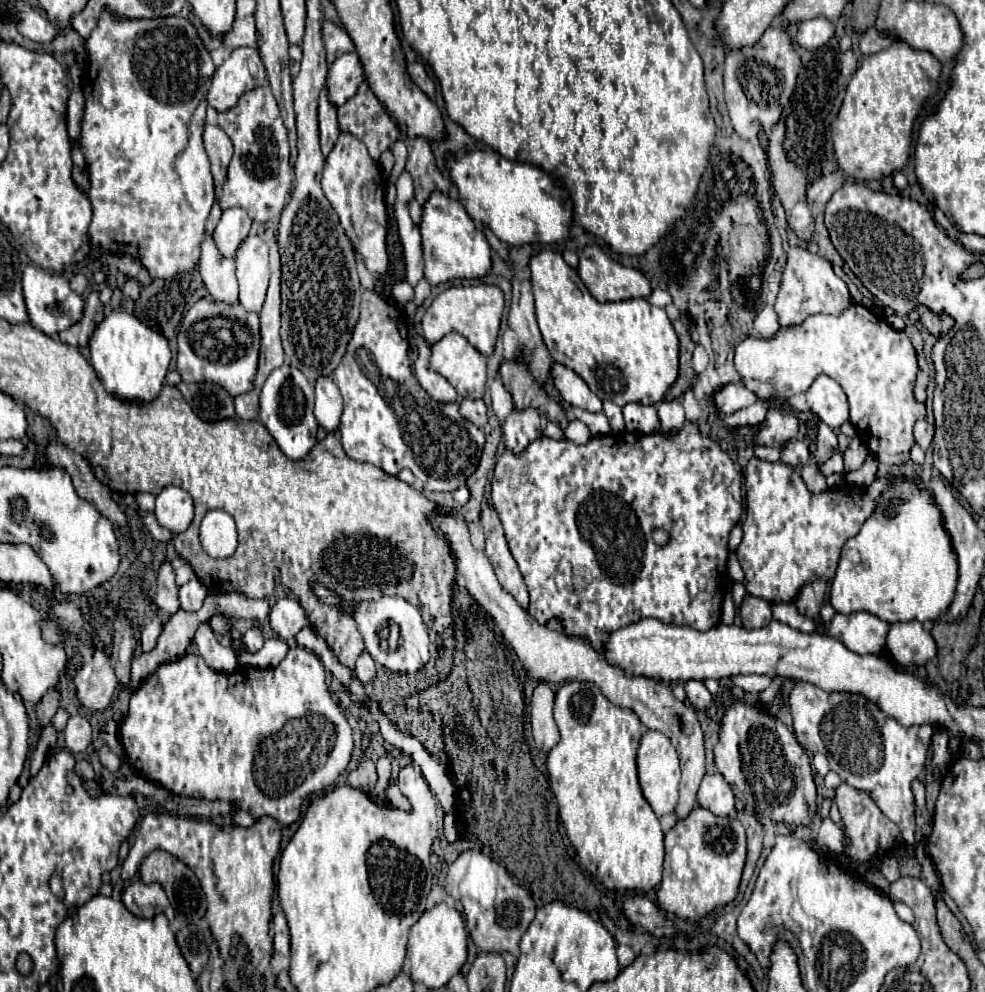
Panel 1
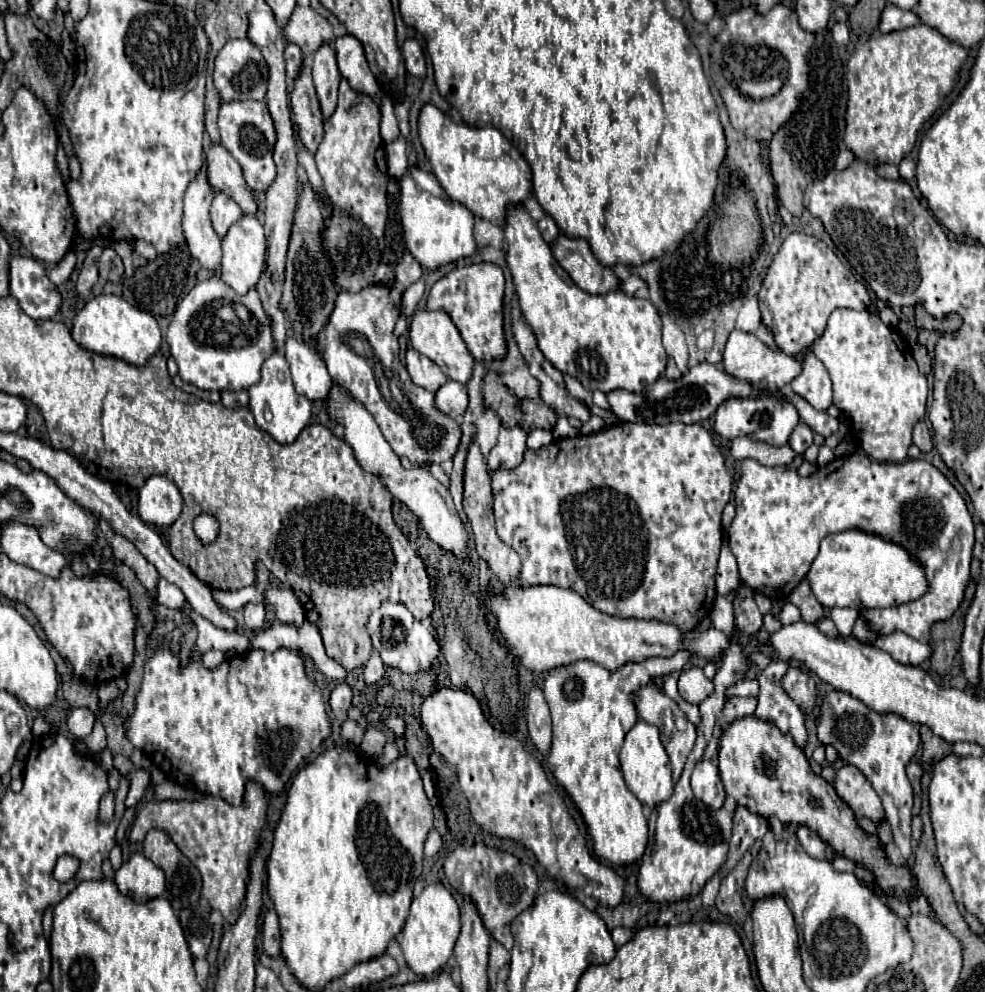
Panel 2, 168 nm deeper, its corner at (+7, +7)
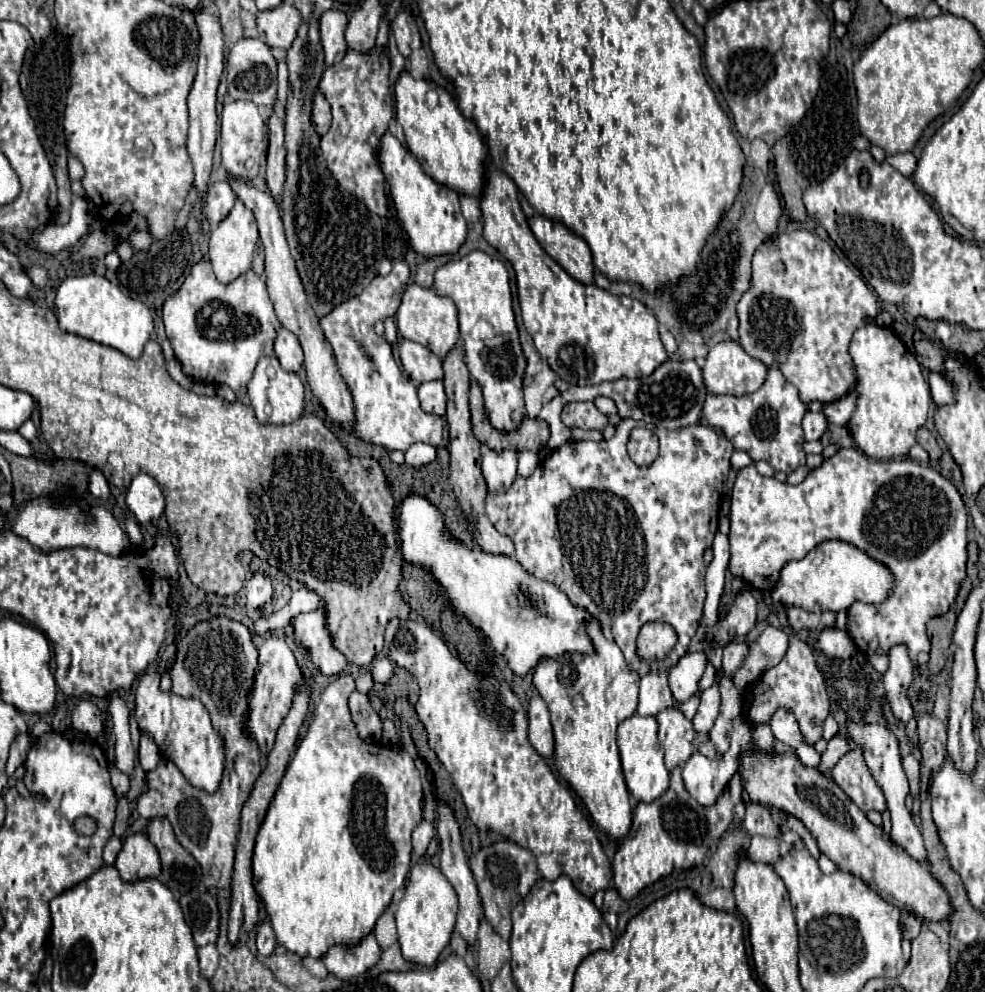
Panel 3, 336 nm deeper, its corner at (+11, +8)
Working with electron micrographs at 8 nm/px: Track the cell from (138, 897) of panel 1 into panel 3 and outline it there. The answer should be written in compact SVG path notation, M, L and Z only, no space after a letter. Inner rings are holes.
M136 833L126 837L118 859L114 863L120 877L124 881L138 881L138 879L154 879L160 875L160 859L156 847L148 841L146 835Z

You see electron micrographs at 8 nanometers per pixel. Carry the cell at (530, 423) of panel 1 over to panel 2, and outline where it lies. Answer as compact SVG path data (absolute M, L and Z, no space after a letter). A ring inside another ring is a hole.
M500 428L498 442L486 458L488 470L516 468L524 460L524 452L526 452L526 432L522 432L522 428Z

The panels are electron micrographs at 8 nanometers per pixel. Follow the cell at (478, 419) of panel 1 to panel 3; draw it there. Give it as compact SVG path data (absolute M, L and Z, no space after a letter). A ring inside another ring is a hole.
M428 381L418 387L418 397L426 413L444 415L446 413L446 391L442 381Z

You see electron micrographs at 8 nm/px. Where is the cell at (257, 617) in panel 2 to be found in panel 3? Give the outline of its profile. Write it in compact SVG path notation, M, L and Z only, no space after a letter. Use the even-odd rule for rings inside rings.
M254 573L252 579L246 581L244 589L246 589L248 607L254 607L254 609L260 609L272 597L272 585L264 573Z

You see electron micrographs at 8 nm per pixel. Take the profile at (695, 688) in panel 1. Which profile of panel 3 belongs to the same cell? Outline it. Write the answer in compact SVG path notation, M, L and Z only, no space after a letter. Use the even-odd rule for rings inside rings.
M688 653L684 655L678 665L670 671L670 691L676 701L686 701L694 693L698 693L698 683L706 667L704 653Z

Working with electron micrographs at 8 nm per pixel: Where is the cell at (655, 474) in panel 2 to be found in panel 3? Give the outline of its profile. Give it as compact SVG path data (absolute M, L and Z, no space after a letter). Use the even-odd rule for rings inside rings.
M622 419L616 425L616 433L612 439L602 439L602 441L568 441L562 447L558 447L556 451L552 451L552 455L548 455L530 477L522 477L518 475L516 481L512 483L512 487L508 491L498 491L498 493L490 493L486 499L486 515L490 519L490 523L496 527L498 533L510 537L516 545L516 561L534 577L548 581L552 585L556 585L560 591L564 591L570 601L574 605L580 605L584 609L588 609L602 627L608 627L612 633L612 639L616 641L616 645L622 649L628 665L632 669L636 669L640 675L648 673L648 671L660 671L660 669L670 669L678 663L680 657L686 655L688 643L694 637L696 629L700 627L700 619L702 619L702 605L706 599L706 591L704 591L704 575L706 575L706 565L704 565L704 553L706 549L712 547L714 535L718 531L718 509L720 509L720 497L722 497L722 489L724 489L724 477L728 475L730 469L730 455L732 455L734 447L732 443L716 433L712 427L706 425L690 425L690 427L682 427L676 431L668 431L656 425L644 425L642 421L634 421L634 419ZM636 427L650 427L658 439L660 439L660 453L656 457L656 461L650 467L638 467L626 451L626 443L630 437L630 431ZM644 623L670 623L678 635L678 643L676 647L670 651L670 655L662 661L642 661L638 657L636 651L636 637L642 629Z

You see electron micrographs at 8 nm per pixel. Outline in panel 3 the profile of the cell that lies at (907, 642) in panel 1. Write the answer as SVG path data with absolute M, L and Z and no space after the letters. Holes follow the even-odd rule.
M904 643L894 645L888 651L888 671L882 677L888 701L892 705L894 717L902 723L908 723L908 719L912 717L912 705L908 695L908 687L912 683L912 675L914 675L914 663L910 663L910 655L906 651Z

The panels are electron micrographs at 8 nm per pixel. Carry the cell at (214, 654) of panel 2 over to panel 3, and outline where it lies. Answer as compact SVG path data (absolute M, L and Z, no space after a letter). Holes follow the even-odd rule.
M216 617L188 631L188 635L178 643L176 663L170 669L172 691L182 697L200 697L210 711L214 727L224 737L228 779L214 795L210 795L192 787L174 763L162 759L162 763L146 775L148 791L138 799L140 817L168 817L180 845L200 863L204 885L208 889L216 887L218 891L230 887L234 849L240 833L240 811L264 767L258 745L242 731L242 719L248 711L246 695L254 681L256 663L258 653L252 645L252 635L242 623Z

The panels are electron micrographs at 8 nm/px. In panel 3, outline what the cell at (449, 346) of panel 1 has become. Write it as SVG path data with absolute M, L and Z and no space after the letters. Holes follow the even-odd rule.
M416 283L406 285L402 303L396 313L396 327L404 339L422 343L426 349L438 355L438 359L446 359L446 355L450 355L450 351L454 351L456 345L462 345L462 337L458 333L458 321L456 321L456 307L452 299L440 297L432 289L424 289Z

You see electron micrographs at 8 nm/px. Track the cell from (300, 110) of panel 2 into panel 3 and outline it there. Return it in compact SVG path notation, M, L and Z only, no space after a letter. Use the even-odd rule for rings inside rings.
M318 91L318 95L314 95L314 107L312 107L312 119L314 119L314 129L316 133L322 137L328 129L330 129L330 105L326 101L326 97Z

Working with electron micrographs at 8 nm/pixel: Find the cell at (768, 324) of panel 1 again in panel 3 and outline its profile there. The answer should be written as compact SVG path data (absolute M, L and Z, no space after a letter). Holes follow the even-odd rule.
M778 365L768 367L764 385L750 395L708 395L702 415L710 427L720 431L736 449L746 451L754 461L766 461L776 471L790 473L806 463L802 451L800 421L806 413L798 389L790 385L780 373Z

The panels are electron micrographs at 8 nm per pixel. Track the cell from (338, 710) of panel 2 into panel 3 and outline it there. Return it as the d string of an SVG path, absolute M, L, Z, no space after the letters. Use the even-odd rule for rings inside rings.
M346 673L324 689L310 729L288 763L256 837L254 887L266 905L276 943L298 957L322 959L330 943L358 943L362 935L374 931L378 917L408 877L412 831L424 821L422 783L414 759L402 747L388 749L358 737L348 711L352 691L354 679Z

